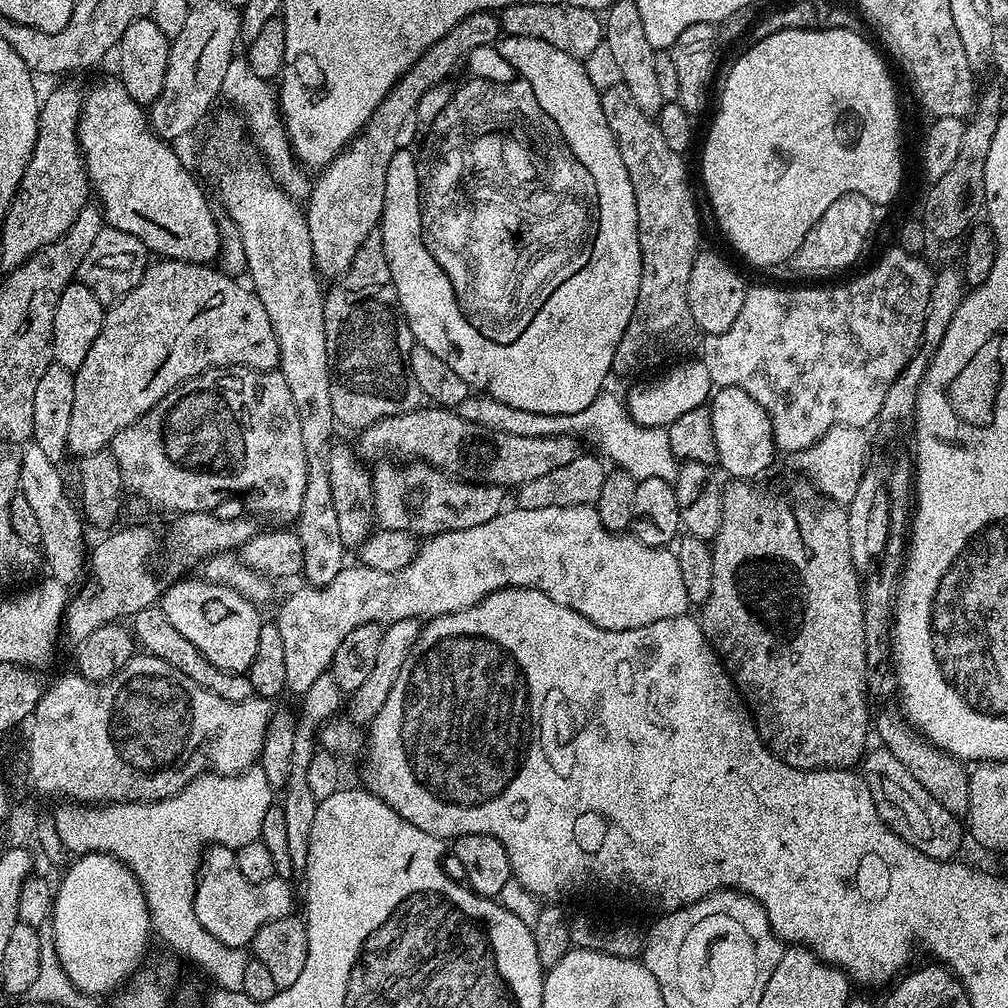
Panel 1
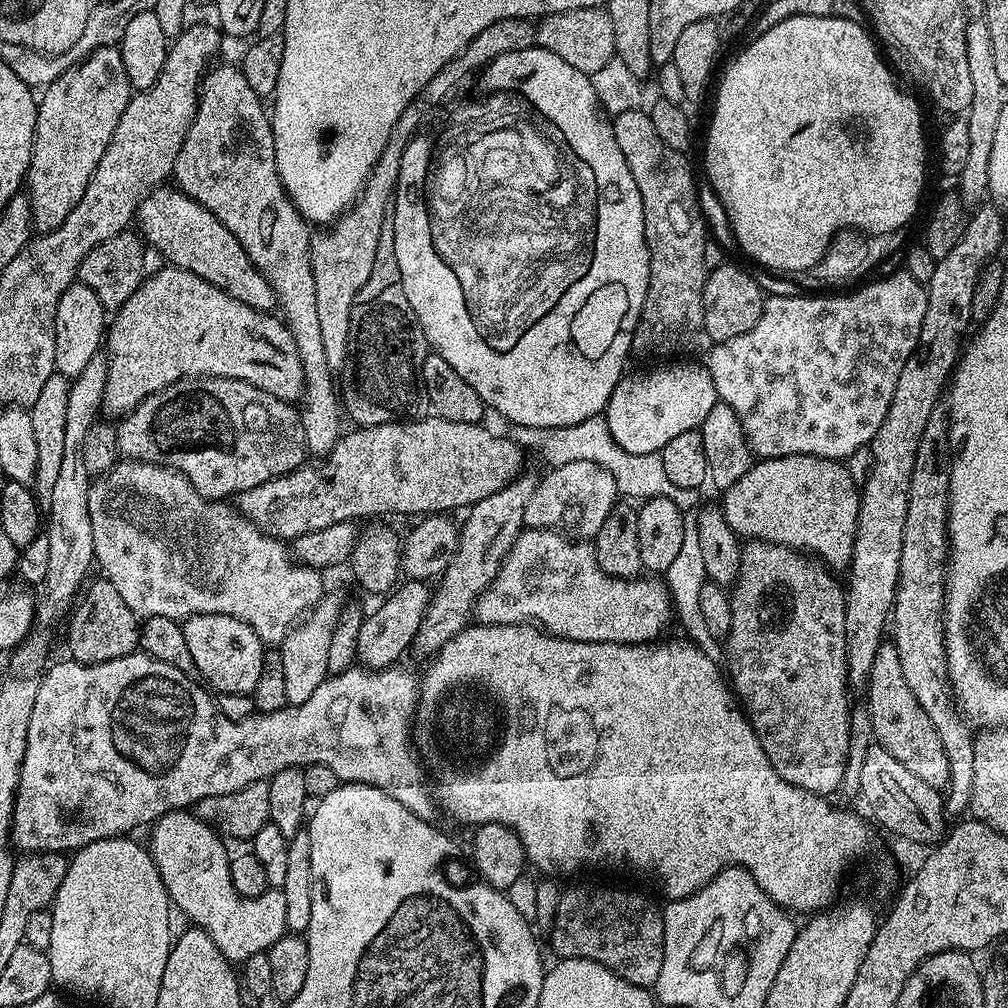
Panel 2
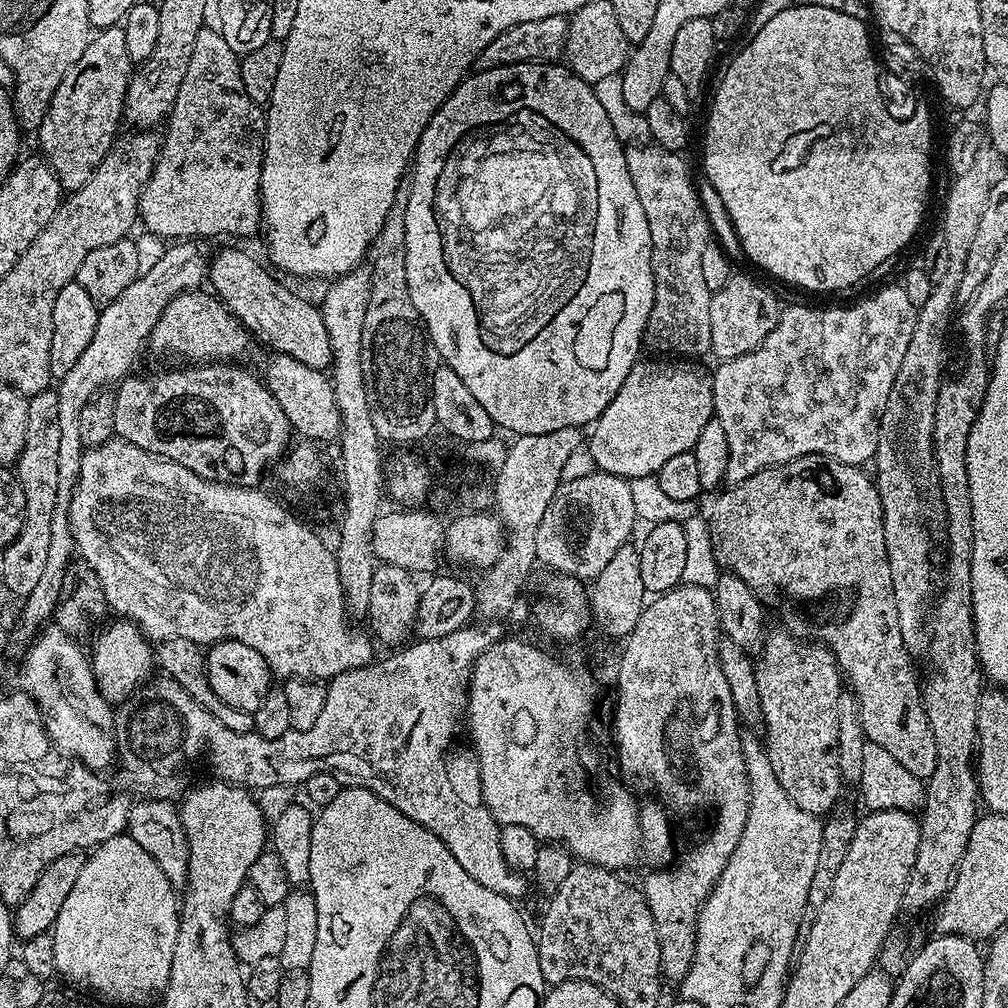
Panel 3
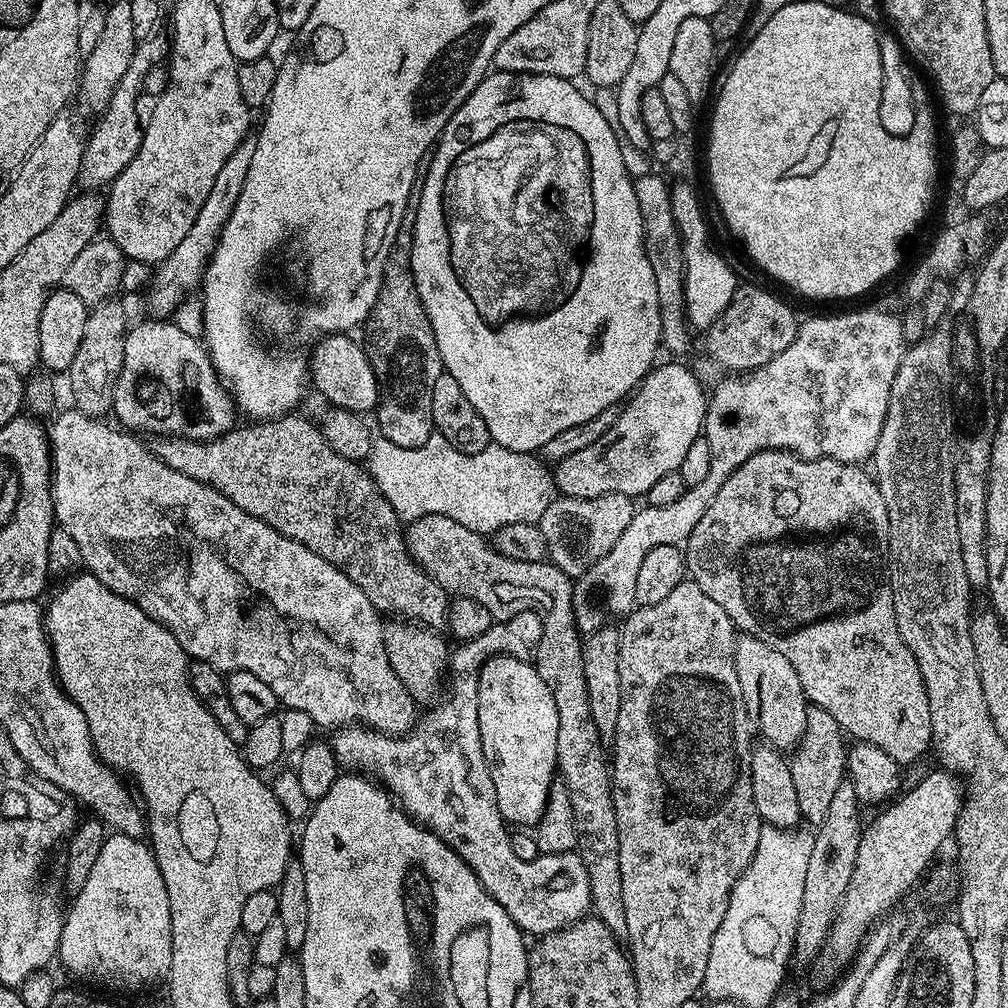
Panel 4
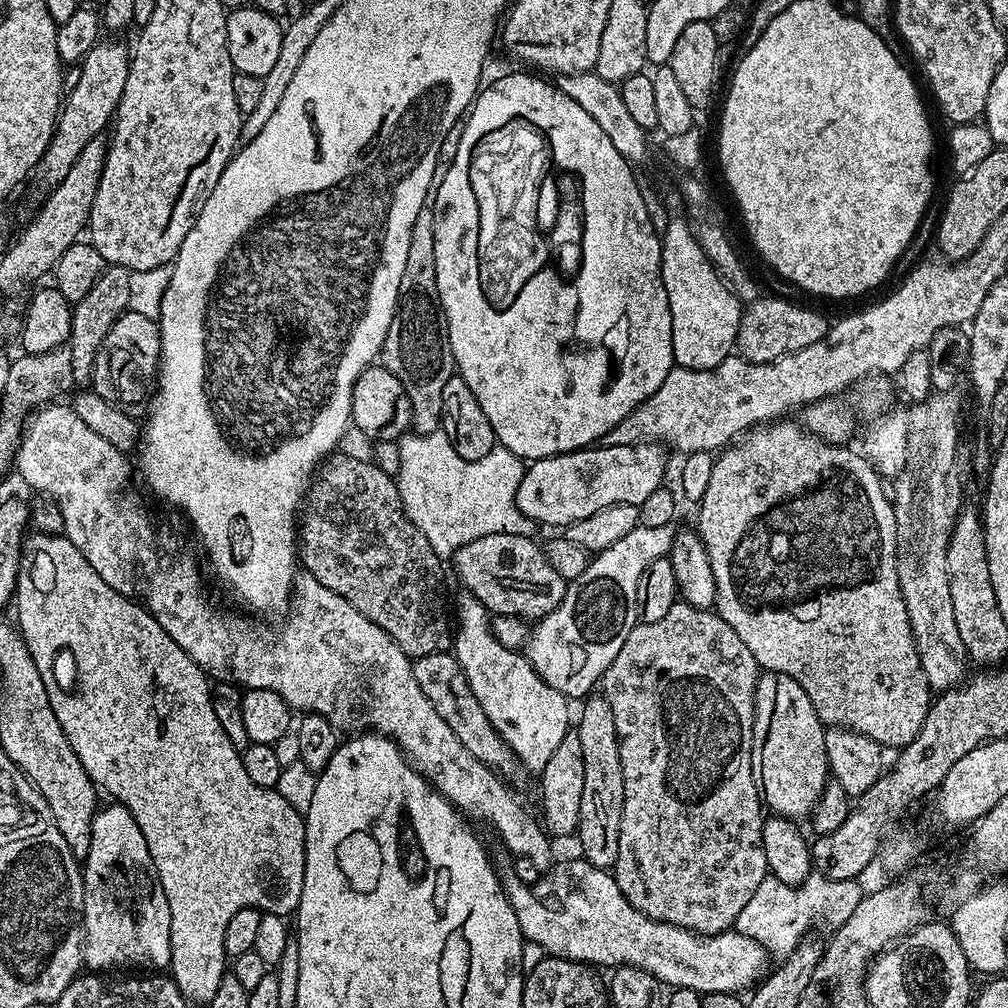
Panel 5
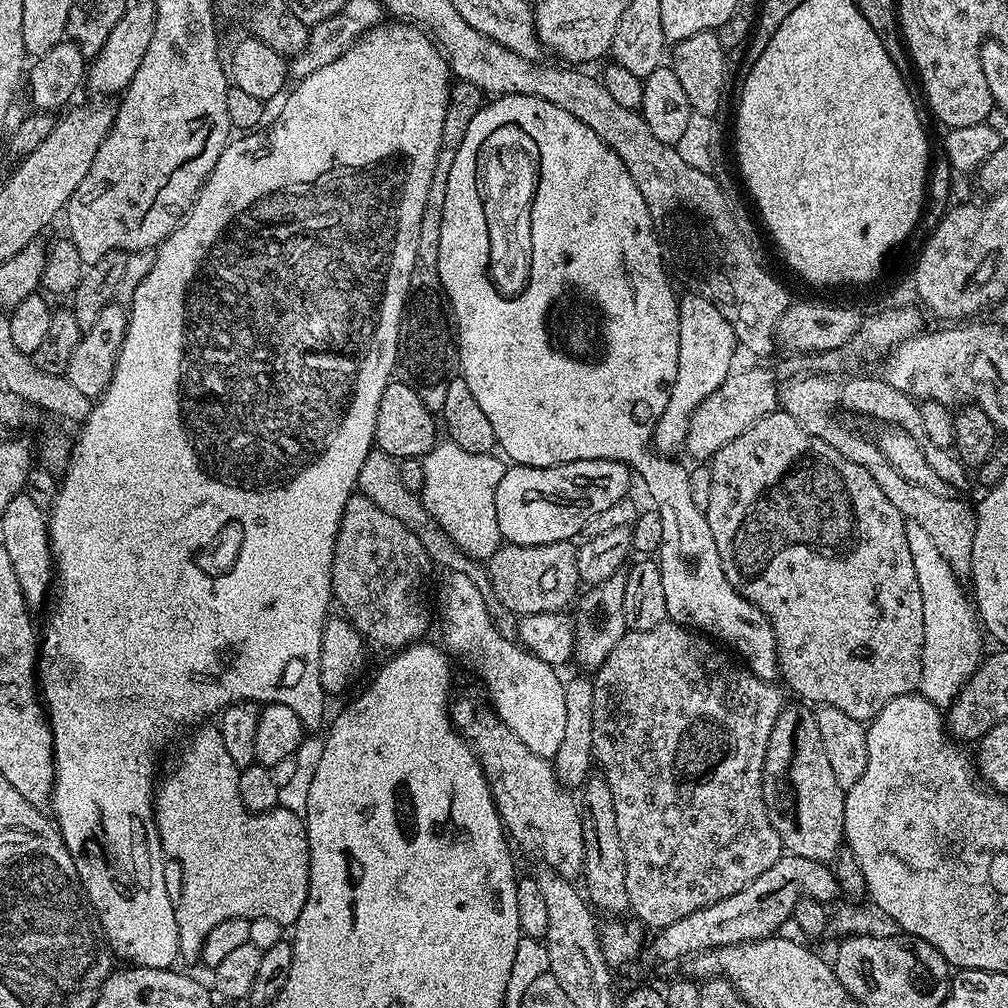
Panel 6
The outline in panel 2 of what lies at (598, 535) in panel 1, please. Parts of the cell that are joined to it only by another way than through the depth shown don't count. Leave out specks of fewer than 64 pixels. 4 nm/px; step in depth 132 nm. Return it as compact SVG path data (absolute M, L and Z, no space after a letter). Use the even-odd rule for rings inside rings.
M525 527L514 546L504 555L500 573L492 585L476 599L474 616L482 624L526 624L531 622L554 636L578 642L618 642L643 644L656 636L674 616L672 599L665 581L660 578L617 578L607 576L598 566L591 543L577 542L551 528ZM332 594L324 599L301 619L288 637L278 645L282 658L282 674L286 674L286 698L289 705L295 706L306 702L314 690L329 675L328 655L330 654L330 638L334 634L336 624L340 621L342 607Z

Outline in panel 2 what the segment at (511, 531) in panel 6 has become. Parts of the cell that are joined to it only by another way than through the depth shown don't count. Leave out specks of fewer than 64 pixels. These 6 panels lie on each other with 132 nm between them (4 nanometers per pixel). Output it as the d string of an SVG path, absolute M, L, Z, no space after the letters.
M680 362L677 363L680 364L677 368L648 368L645 372L629 371L626 378L621 378L614 394L608 399L606 419L614 442L622 450L634 455L659 453L678 434L699 429L706 414L710 414L710 410L718 403L718 397L707 367L703 363L696 363L700 362Z

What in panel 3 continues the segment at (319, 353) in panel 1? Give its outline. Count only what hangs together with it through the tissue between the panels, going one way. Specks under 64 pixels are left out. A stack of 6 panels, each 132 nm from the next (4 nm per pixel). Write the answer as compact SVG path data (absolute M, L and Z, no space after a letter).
M206 26L194 42L186 78L182 78L182 86L178 86L178 98L168 114L164 136L162 132L160 156L140 195L139 223L144 223L156 236L176 236L172 238L216 236L219 232L229 232L232 236L259 233L265 127L265 109L255 104L250 94L246 94L246 86L242 86L240 57L226 46L226 38L220 31Z

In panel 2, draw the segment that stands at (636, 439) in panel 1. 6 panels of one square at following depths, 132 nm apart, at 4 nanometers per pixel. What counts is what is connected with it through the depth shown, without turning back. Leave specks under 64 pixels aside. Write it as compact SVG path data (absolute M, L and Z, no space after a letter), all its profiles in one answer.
M603 415L592 416L574 427L530 427L511 425L509 437L514 439L523 449L542 454L551 467L566 465L569 462L594 462L604 469L610 470L614 478L616 491L625 499L643 502L650 497L668 497L681 510L692 510L699 500L701 493L697 489L680 489L671 484L662 465L659 453L630 454L622 450L614 442L610 434L608 421Z

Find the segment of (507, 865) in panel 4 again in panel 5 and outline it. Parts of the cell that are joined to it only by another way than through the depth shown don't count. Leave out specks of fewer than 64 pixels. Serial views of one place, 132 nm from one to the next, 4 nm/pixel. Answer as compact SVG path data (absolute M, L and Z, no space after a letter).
M583 858L572 860L568 865L558 864L531 886L523 884L514 874L508 874L508 877L505 875L502 880L504 893L507 894L512 909L516 911L518 926L525 941L542 946L547 955L561 956L564 960L578 960L589 966L601 964L607 970L617 966L646 970L646 974L658 978L669 989L685 988L701 994L740 994L743 993L743 988L751 989L765 979L770 968L770 957L762 945L754 942L754 938L735 930L701 936L698 932L691 932L661 920L651 920L625 898L615 875L609 869L594 866Z

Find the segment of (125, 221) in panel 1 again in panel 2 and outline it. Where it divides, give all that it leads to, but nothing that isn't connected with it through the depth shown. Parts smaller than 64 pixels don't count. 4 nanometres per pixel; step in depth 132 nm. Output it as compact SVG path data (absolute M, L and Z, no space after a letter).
M172 186L153 188L141 200L134 220L137 225L140 223L139 235L151 247L153 244L168 259L165 261L169 265L198 274L198 278L218 286L226 294L238 298L238 302L246 302L246 306L260 312L271 313L277 307L274 290L252 265L238 238L234 238L234 234L230 234L230 230L226 230L210 210L190 199L186 193Z

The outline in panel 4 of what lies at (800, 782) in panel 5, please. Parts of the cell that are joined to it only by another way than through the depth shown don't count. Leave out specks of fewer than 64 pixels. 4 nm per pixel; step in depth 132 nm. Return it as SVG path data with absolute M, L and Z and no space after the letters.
M742 634L737 637L735 646L735 670L744 705L748 707L749 717L754 718L759 735L761 732L763 739L777 750L795 749L806 730L810 701L804 695L794 666L768 643Z

